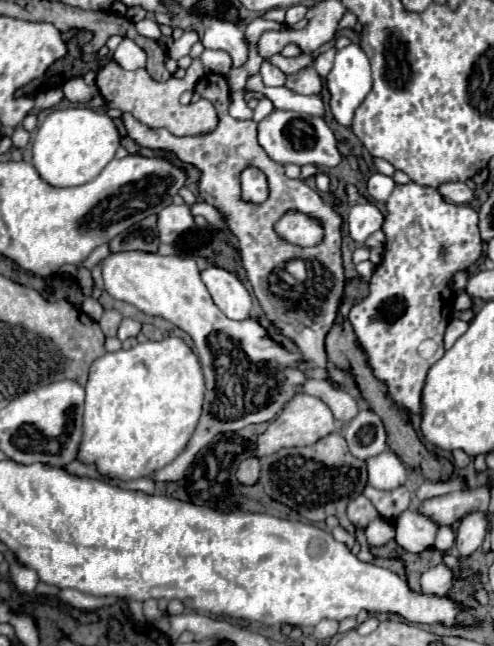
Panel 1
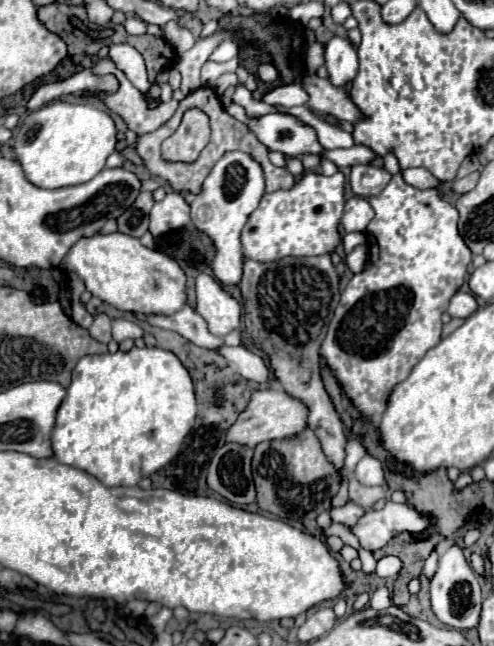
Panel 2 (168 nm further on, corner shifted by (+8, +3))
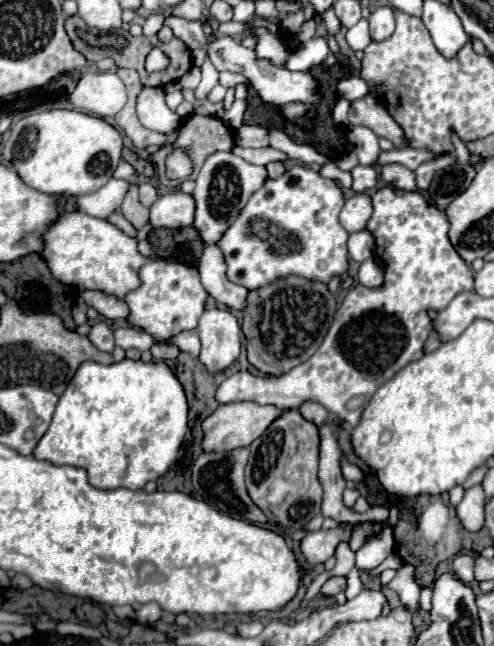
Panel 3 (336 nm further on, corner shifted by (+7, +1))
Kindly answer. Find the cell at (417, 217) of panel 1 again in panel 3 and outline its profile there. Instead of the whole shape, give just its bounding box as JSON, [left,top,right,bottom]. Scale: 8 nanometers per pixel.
[217,186,473,428]

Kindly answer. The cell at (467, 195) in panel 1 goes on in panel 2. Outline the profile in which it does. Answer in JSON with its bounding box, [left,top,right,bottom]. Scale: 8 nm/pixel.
[400,168,440,188]

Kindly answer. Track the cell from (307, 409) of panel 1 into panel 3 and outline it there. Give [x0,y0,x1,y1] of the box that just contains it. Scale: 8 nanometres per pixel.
[203,402,283,450]

